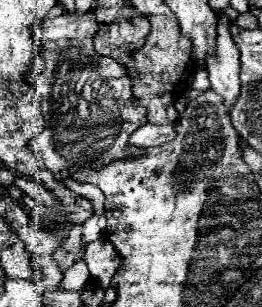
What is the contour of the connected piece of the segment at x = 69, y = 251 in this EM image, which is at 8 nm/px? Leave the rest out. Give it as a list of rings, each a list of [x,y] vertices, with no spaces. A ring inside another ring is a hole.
[[[74,225],[74,229],[70,229],[70,237],[64,241],[64,251],[60,251],[60,257],[56,261],[60,261],[60,270],[64,272],[78,257],[84,255],[84,247],[80,245],[82,241],[82,225]]]

